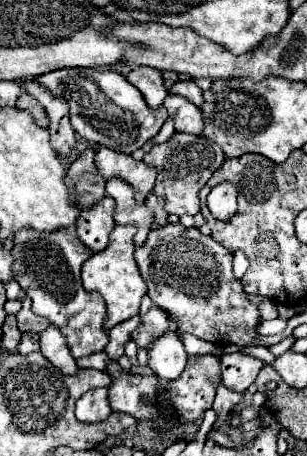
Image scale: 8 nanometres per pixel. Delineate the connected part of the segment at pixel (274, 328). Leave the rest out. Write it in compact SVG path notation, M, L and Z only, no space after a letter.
M272 319L272 321L260 321L258 333L260 335L276 335L282 331L282 319Z

